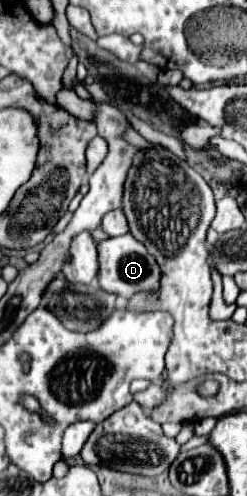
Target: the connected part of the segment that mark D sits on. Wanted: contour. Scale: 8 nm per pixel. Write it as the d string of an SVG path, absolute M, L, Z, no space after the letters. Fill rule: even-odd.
M131 233L123 237L109 237L97 245L99 251L99 273L97 273L97 283L101 289L107 293L115 293L119 297L129 299L133 293L139 291L153 291L159 287L159 267L155 259L147 253L143 243L135 241Z

